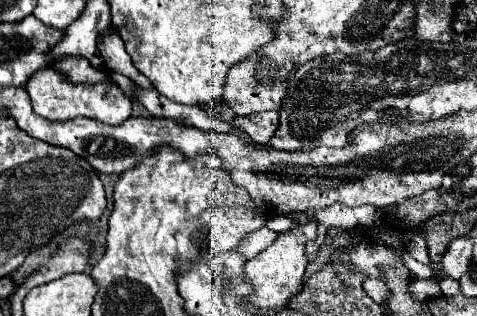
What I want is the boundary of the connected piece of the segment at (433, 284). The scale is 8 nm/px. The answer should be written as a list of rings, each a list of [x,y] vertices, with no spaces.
[[[429,278],[429,280],[413,280],[411,282],[411,292],[413,296],[417,296],[419,300],[427,300],[427,298],[437,298],[441,294],[439,290],[439,282],[437,278]]]

